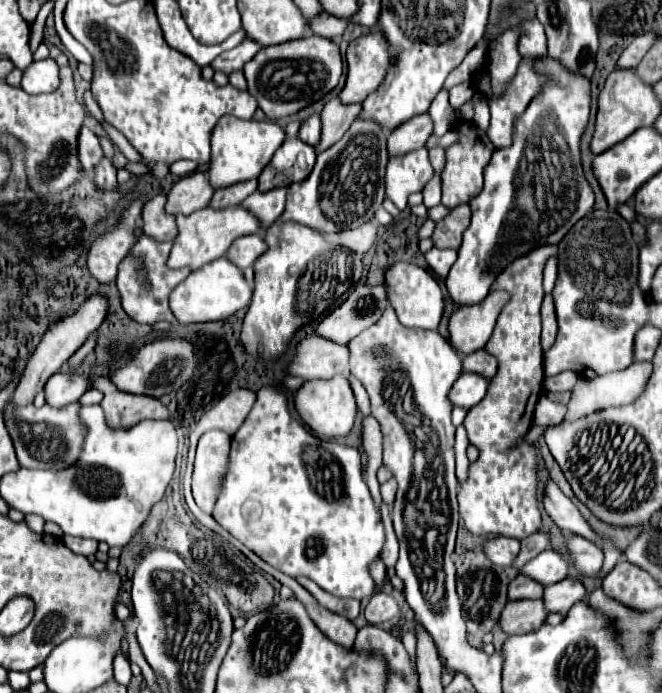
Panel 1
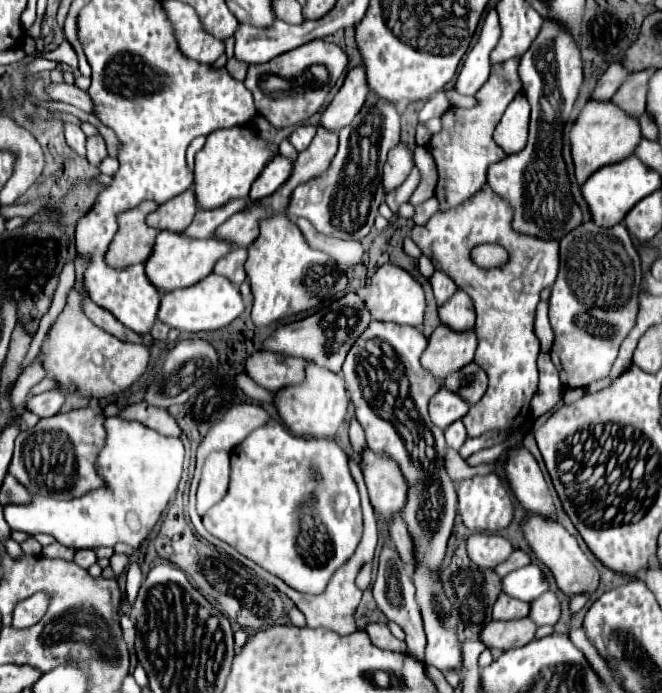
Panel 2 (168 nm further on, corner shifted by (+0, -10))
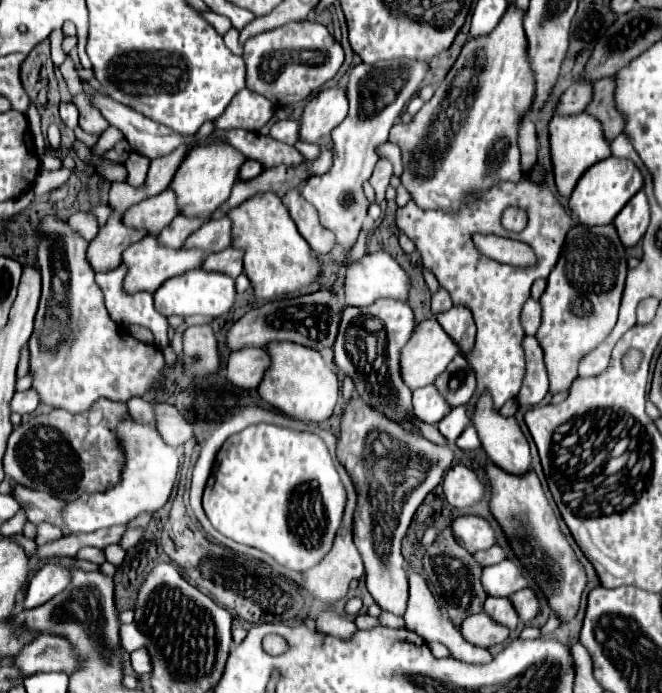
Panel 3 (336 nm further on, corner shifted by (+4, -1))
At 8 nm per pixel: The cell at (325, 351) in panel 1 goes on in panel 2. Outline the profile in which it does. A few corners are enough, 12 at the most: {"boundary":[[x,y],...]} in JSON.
{"boundary":[[256,351],[246,375],[266,391],[304,379],[306,359]]}

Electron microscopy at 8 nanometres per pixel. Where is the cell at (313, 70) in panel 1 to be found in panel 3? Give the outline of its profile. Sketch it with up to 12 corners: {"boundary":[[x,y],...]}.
{"boundary":[[290,22],[244,44],[246,88],[306,100],[344,62],[326,26]]}

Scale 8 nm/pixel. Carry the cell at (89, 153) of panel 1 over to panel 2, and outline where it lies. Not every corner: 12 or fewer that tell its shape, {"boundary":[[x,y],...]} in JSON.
{"boundary":[[64,123],[68,145],[84,157],[86,135],[80,125]]}

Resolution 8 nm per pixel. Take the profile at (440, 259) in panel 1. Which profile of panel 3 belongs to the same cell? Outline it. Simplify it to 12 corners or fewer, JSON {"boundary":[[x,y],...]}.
{"boundary":[[444,288],[432,294],[432,312],[452,308],[452,298]]}

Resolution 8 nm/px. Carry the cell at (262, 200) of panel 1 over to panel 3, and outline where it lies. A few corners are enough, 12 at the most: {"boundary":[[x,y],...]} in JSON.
{"boundary":[[228,216],[208,220],[184,242],[208,254],[232,246]]}

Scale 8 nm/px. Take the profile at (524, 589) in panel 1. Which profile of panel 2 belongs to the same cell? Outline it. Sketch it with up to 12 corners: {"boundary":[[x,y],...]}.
{"boundary":[[498,595],[492,619],[510,621],[528,617],[530,603]]}

